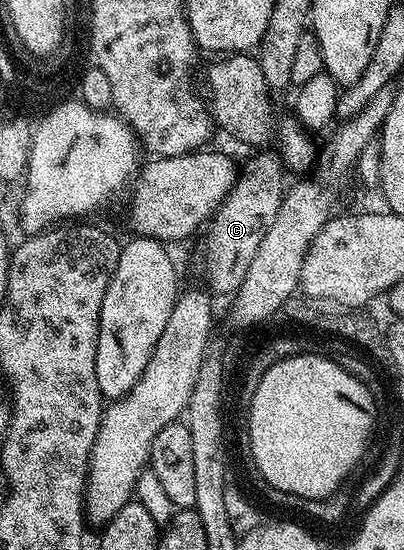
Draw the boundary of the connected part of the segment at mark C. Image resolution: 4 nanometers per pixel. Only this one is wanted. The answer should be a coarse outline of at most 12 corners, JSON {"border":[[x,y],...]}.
{"border":[[279,156],[242,165],[204,237],[204,281],[235,294],[274,223]]}

